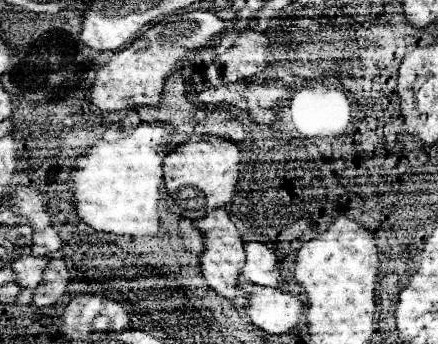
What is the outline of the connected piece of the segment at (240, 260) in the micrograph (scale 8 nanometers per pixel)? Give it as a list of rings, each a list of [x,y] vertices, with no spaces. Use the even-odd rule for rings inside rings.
[[[217,209],[211,211],[211,215],[195,221],[195,227],[203,233],[203,251],[199,255],[199,267],[203,277],[207,279],[209,287],[213,287],[219,295],[233,299],[237,303],[243,303],[239,299],[247,299],[247,293],[241,291],[237,285],[237,279],[241,275],[241,269],[245,265],[245,249],[243,249],[243,239],[237,231],[237,227],[233,225],[233,221],[229,219],[225,209]]]

